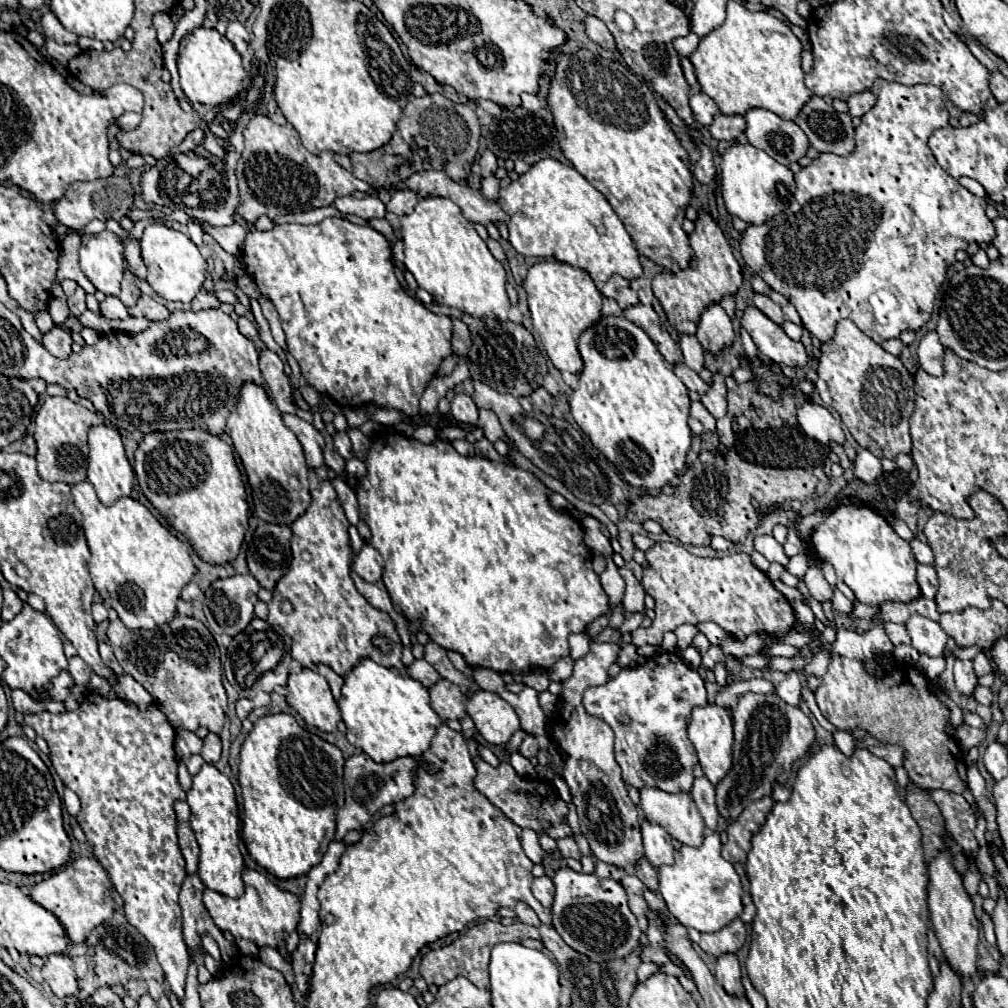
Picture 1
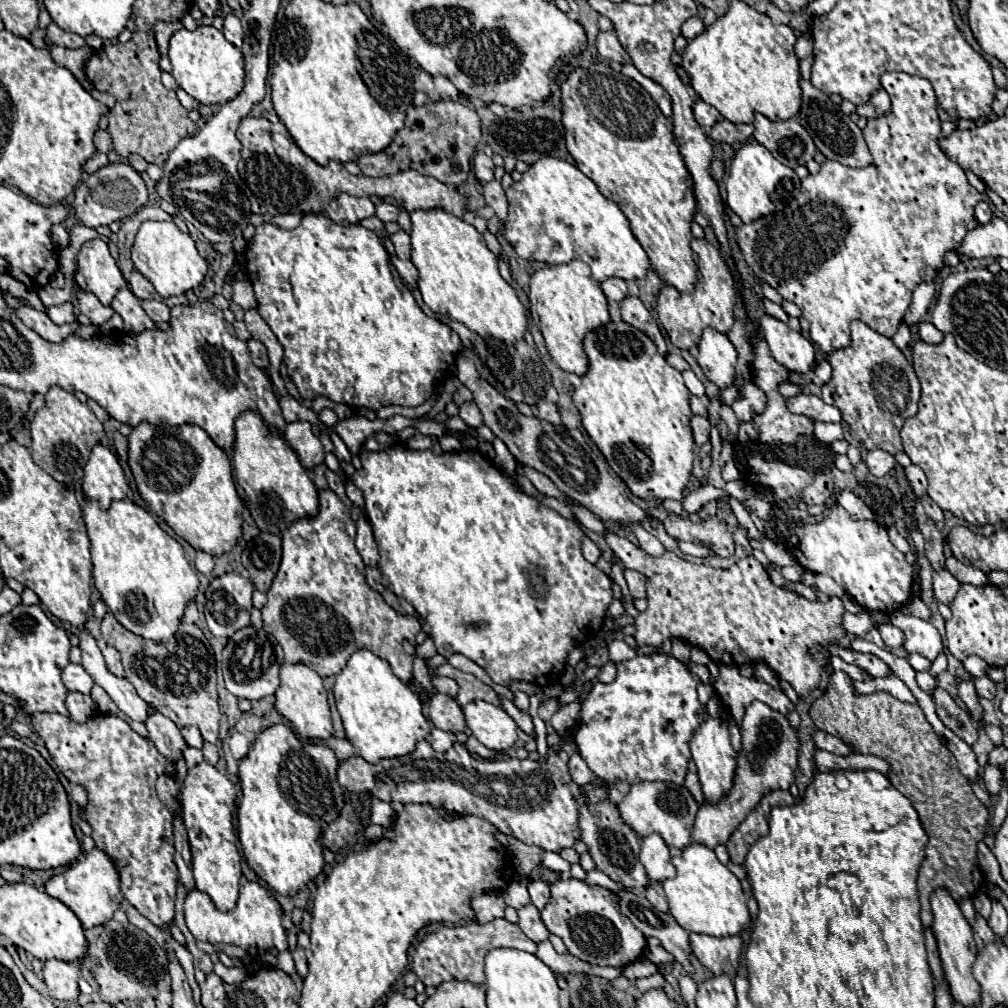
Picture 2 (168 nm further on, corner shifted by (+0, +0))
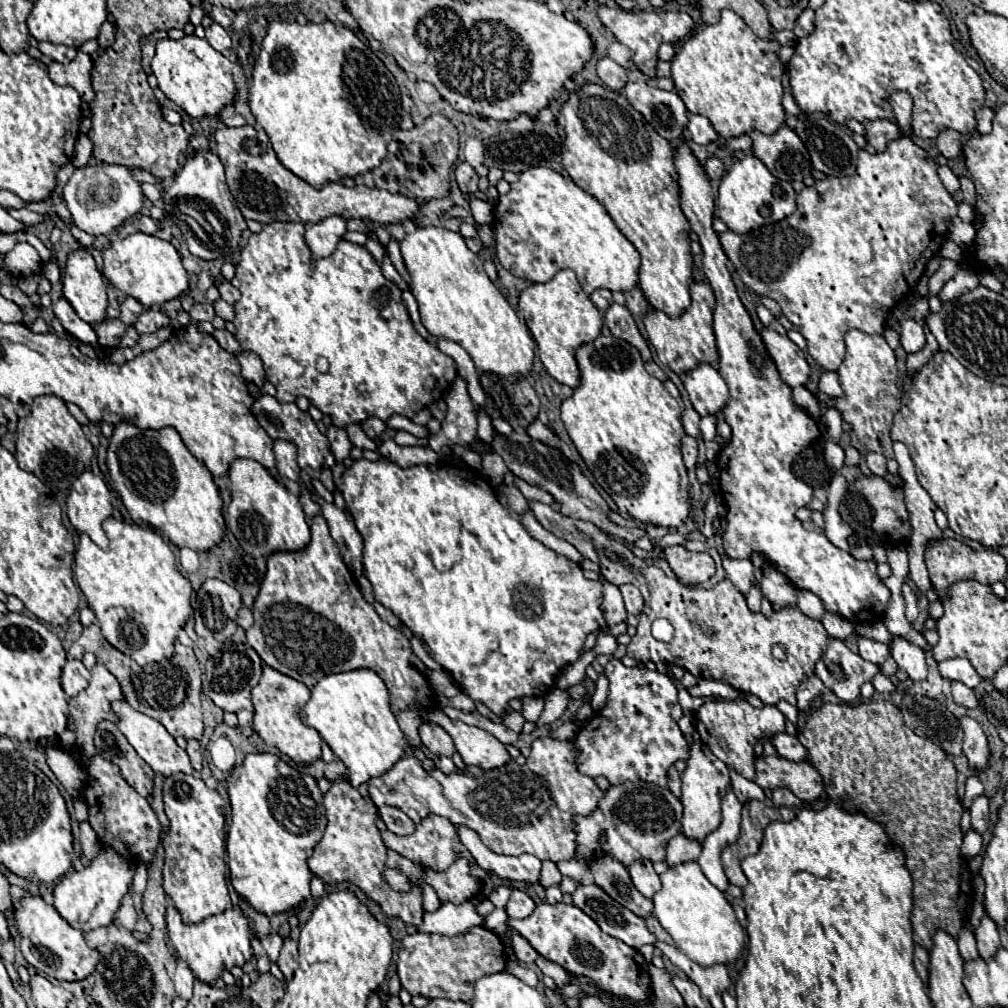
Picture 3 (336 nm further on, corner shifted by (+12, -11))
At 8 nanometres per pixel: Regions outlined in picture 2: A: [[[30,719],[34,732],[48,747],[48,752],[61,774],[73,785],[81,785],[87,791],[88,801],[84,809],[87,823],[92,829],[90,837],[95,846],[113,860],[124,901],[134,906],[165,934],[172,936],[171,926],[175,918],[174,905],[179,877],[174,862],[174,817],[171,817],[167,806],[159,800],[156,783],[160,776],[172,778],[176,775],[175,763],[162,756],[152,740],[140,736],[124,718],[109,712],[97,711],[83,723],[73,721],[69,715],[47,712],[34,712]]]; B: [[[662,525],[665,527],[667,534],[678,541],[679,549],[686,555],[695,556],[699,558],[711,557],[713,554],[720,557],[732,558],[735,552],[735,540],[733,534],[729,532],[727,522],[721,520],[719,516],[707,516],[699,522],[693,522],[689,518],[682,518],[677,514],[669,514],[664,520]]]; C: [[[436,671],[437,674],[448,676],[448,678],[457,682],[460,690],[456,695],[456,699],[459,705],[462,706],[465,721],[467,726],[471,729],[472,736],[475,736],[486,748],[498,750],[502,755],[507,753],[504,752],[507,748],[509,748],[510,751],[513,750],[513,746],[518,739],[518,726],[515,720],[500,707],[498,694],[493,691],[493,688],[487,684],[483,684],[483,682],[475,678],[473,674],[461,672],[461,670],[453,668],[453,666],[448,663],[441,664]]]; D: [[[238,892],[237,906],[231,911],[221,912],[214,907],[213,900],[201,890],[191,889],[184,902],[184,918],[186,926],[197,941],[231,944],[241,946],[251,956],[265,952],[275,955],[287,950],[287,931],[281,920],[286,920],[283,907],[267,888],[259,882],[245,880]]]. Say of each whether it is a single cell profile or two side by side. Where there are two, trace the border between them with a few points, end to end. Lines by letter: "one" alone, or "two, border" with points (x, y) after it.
A: one
B: two, border (678, 541), (684, 539), (699, 542), (707, 546), (713, 553)
C: two, border (499, 706), (483, 699), (473, 699), (462, 707)
D: one

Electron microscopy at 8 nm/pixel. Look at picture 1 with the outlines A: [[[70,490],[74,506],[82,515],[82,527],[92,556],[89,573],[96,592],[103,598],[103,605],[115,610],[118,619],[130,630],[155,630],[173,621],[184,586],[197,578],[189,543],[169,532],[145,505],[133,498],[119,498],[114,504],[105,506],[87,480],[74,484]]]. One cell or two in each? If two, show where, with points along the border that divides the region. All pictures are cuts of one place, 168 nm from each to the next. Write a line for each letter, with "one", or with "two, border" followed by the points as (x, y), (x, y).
A: one

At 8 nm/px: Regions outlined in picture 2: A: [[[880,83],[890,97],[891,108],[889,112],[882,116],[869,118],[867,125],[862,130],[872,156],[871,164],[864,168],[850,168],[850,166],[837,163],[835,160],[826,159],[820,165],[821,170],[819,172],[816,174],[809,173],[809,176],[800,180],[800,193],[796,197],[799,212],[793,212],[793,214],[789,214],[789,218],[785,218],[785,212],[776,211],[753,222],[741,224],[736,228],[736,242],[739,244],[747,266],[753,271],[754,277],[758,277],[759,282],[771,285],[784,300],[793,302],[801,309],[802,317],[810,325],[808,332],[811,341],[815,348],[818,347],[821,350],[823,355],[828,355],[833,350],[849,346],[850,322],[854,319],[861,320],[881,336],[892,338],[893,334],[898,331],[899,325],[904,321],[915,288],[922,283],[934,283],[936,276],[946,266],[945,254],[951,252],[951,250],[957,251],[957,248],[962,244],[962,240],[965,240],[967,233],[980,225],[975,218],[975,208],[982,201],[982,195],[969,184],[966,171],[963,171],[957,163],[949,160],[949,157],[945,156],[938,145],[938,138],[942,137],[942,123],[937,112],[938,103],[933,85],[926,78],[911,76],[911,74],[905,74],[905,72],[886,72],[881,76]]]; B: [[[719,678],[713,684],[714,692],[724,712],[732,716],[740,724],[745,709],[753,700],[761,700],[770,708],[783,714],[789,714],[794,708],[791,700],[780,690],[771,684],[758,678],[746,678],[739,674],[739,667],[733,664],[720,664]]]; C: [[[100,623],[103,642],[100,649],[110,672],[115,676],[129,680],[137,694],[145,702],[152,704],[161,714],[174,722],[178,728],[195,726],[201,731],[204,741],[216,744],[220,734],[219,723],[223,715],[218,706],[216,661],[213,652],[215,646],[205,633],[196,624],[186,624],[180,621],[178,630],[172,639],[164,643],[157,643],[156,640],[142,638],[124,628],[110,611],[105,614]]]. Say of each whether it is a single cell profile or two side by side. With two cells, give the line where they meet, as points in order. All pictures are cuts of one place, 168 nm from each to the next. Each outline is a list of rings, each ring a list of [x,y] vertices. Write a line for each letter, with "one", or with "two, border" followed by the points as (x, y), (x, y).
A: one
B: one
C: two, border (103, 644), (111, 645), (118, 652), (124, 676)

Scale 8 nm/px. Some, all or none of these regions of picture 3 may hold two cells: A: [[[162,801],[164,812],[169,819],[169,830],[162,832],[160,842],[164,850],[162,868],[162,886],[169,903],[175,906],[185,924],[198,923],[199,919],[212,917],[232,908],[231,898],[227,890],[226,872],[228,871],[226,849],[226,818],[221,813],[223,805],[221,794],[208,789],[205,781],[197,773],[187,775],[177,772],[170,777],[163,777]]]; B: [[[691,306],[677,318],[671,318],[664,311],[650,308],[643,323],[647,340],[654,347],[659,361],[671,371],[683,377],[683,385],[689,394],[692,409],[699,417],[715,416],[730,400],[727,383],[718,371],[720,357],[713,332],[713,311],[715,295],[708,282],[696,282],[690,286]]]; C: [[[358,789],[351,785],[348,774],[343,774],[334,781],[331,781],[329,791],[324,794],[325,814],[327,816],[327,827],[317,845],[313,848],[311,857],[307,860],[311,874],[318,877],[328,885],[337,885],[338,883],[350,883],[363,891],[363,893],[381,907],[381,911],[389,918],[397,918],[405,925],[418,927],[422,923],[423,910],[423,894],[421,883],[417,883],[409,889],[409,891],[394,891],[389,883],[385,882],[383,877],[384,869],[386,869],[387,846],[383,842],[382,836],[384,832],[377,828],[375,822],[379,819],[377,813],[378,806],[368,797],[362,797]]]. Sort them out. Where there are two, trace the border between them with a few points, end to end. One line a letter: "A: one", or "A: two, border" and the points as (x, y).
A: one
B: two, border (717, 368), (712, 364), (701, 363), (683, 376)
C: one

